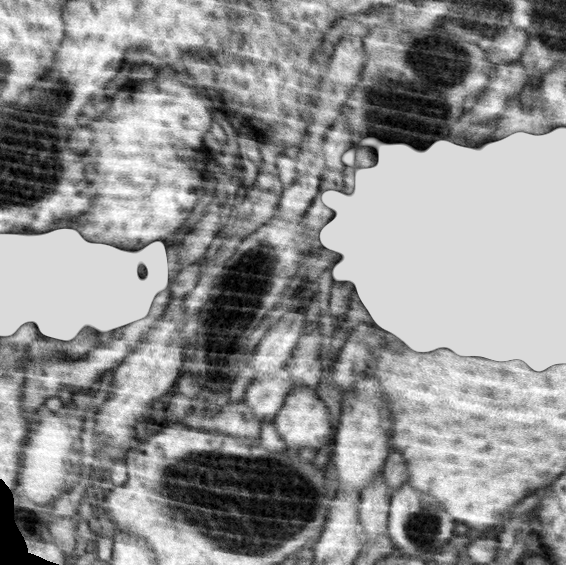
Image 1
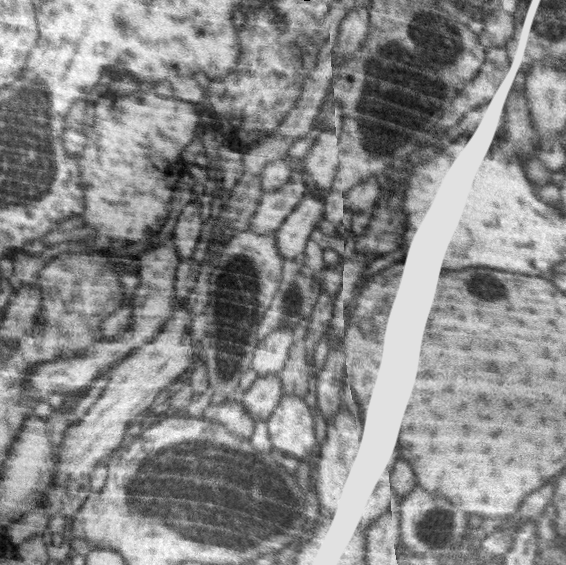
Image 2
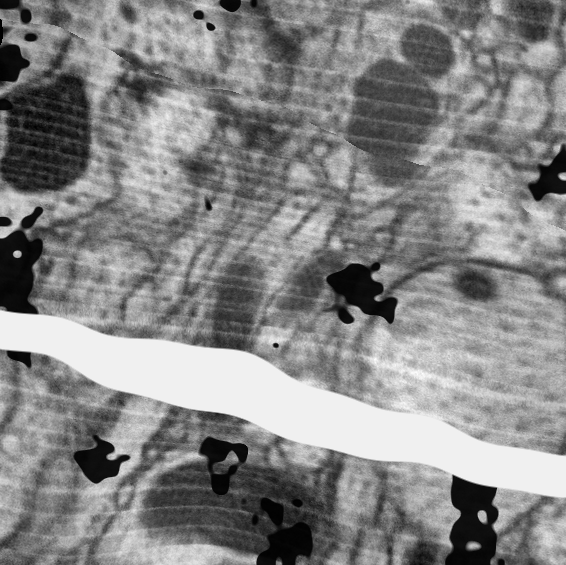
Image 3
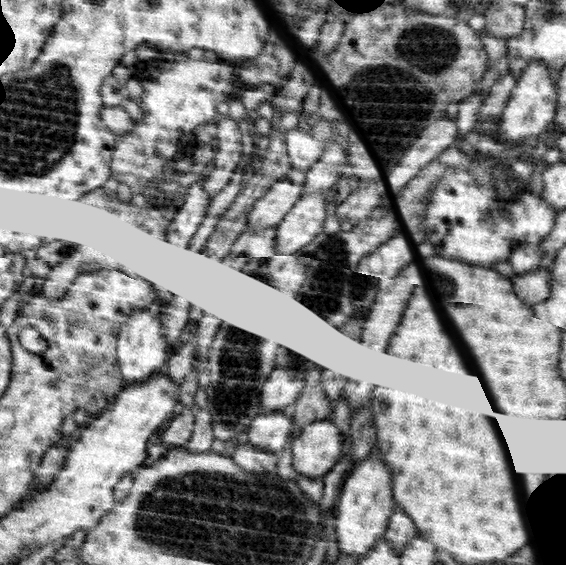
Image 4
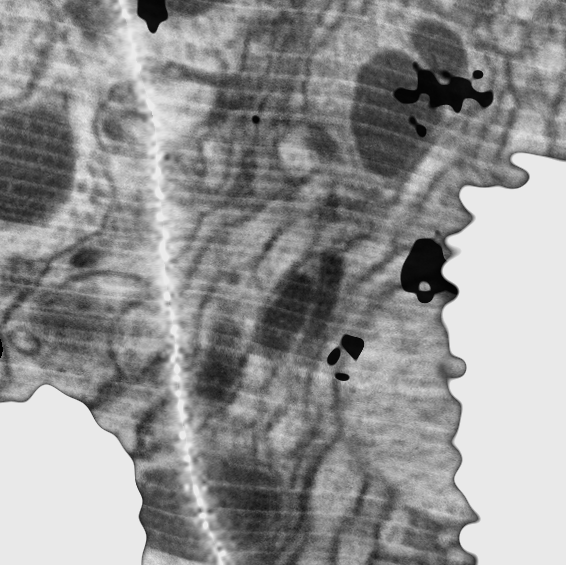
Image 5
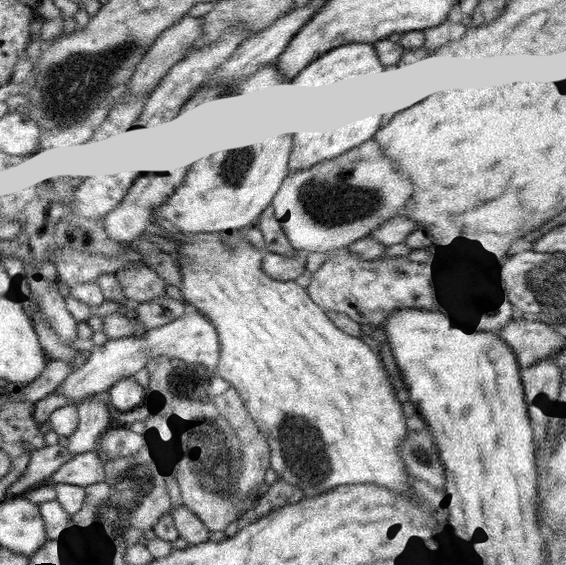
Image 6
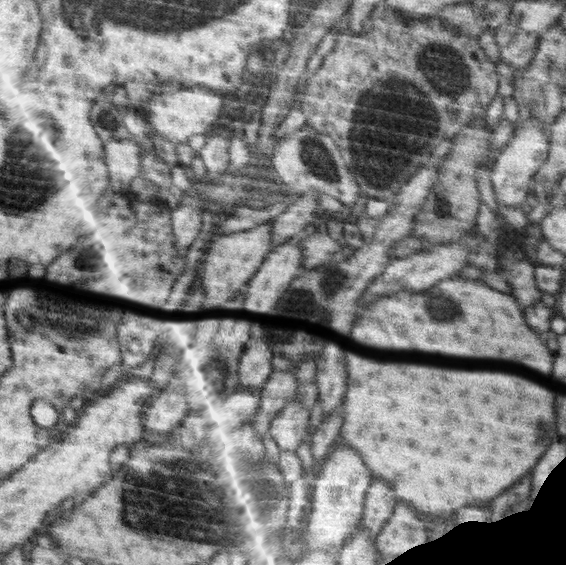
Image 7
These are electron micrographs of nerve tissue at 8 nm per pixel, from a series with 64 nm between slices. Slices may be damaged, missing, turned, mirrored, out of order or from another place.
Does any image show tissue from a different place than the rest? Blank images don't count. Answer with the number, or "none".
6

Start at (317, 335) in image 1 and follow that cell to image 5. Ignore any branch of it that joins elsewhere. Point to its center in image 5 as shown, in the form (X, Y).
(277, 395)

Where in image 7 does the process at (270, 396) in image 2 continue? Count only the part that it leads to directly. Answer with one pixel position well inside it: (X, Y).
(241, 409)

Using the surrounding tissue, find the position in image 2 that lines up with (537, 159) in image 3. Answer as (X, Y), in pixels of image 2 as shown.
(551, 174)

